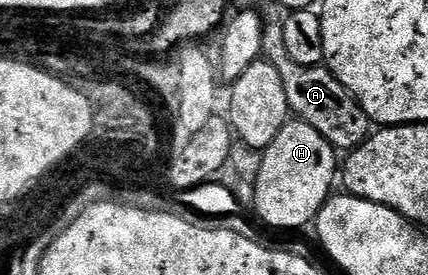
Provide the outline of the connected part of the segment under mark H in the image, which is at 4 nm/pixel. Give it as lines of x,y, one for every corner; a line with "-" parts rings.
288,121
277,137
262,152
260,175
254,184
254,213
260,215
271,227
291,231
314,220
337,183
337,152
313,125

